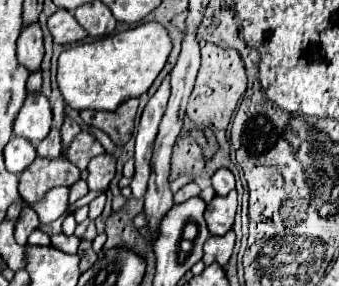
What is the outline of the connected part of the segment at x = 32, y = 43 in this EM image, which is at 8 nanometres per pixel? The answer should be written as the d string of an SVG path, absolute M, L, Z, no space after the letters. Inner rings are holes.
M39 23L21 31L17 41L17 59L27 71L39 71L43 61L43 35Z

